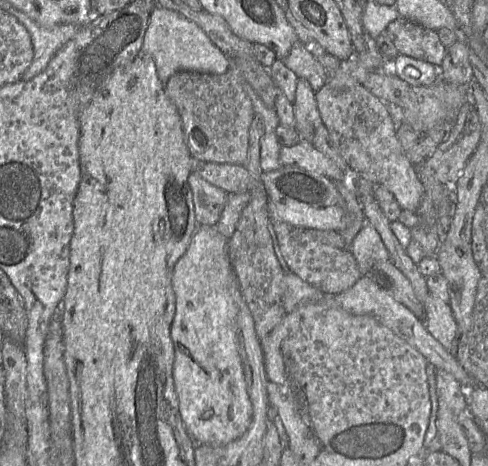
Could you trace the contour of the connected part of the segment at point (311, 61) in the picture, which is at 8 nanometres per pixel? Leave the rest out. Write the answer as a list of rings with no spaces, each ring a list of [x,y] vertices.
[[[300,42],[292,46],[282,61],[298,78],[308,81],[315,92],[327,83],[329,72],[317,61],[311,49]]]

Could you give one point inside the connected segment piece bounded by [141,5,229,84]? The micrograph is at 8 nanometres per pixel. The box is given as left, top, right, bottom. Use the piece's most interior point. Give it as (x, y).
(175, 43)

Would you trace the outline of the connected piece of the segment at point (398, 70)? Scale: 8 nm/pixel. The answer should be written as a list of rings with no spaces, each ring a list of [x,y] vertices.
[[[398,54],[391,63],[386,64],[390,64],[391,71],[412,88],[430,86],[440,77],[439,67],[404,54]]]

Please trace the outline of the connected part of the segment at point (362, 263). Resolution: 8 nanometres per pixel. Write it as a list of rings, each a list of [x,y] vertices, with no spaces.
[[[366,223],[356,234],[351,243],[350,251],[363,275],[369,272],[377,261],[390,260],[379,232],[370,223]]]

